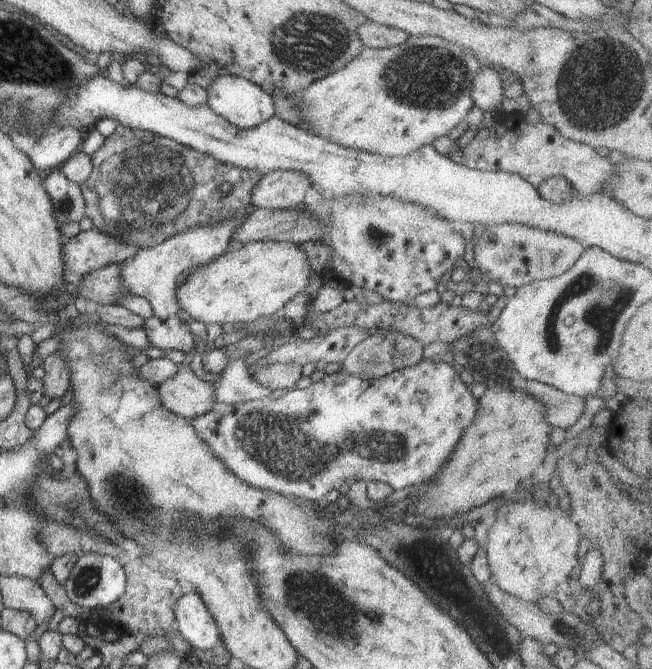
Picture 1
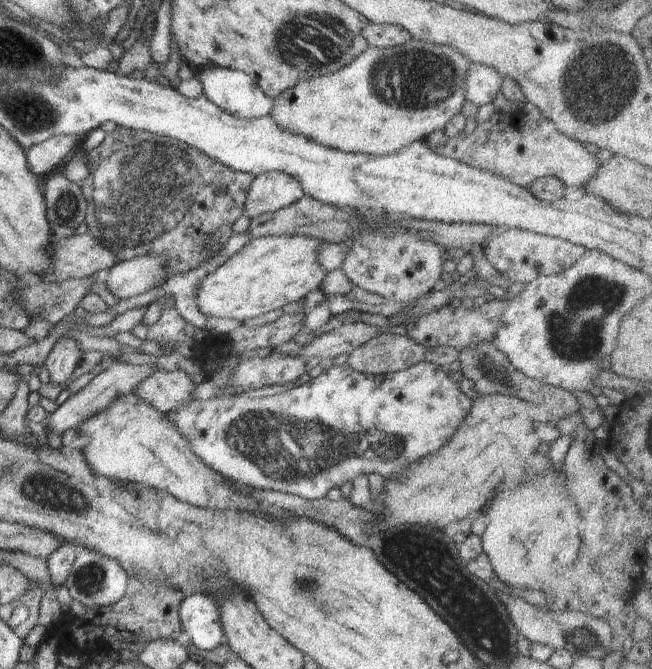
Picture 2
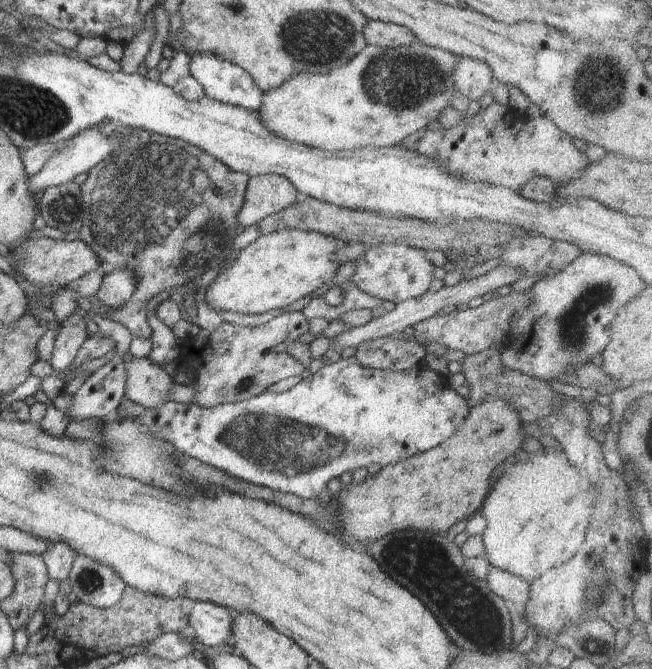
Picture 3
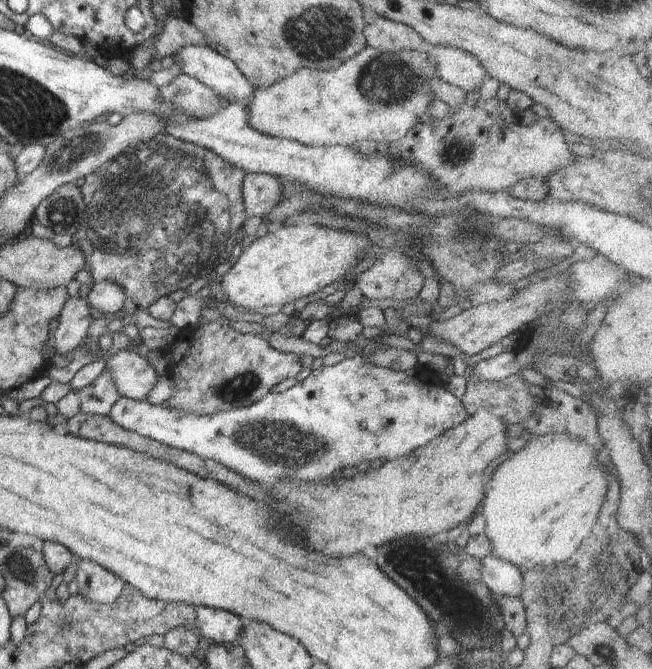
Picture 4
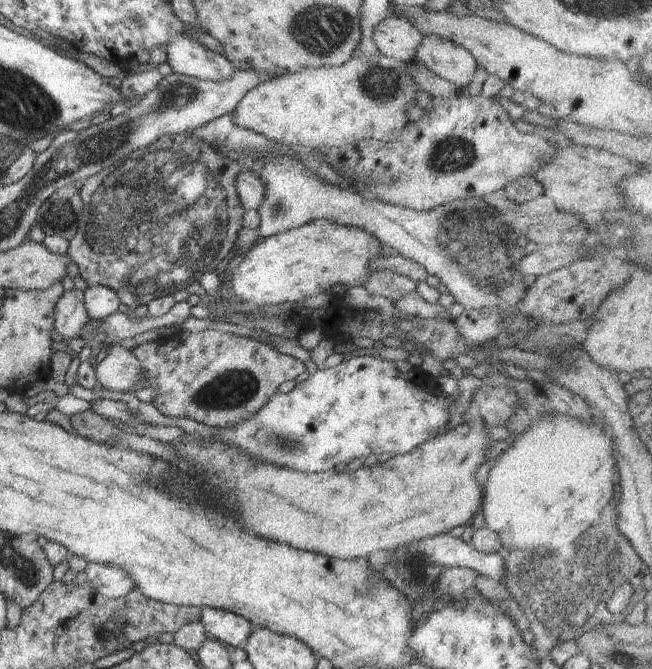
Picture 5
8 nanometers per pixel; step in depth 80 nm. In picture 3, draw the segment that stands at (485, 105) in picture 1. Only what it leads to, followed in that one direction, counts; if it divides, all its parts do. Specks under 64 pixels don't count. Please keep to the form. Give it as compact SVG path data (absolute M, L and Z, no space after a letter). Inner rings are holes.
M468 57L456 58L456 72L452 74L456 89L466 96L470 102L481 100L486 92L493 92L496 79L488 64L472 60Z

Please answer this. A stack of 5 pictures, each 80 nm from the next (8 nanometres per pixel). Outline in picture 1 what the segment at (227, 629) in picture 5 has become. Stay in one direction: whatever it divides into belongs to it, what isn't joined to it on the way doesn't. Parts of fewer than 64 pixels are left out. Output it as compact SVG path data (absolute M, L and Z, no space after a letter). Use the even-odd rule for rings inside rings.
M198 592L183 594L178 599L175 622L176 628L192 648L210 650L222 639L212 613Z

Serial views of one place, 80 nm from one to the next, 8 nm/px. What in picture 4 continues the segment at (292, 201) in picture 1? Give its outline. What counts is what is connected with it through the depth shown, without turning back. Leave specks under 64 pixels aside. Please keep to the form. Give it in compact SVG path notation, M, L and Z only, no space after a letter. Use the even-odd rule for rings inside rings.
M246 174L242 184L246 221L251 217L270 216L270 212L282 202L284 181L267 174Z

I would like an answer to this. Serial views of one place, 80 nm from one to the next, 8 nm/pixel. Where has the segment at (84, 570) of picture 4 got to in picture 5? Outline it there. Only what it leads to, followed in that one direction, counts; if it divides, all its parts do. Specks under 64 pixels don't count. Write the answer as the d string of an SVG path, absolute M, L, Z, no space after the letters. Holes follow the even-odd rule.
M89 562L85 572L86 583L110 600L126 596L136 588L132 577L124 569L110 563Z

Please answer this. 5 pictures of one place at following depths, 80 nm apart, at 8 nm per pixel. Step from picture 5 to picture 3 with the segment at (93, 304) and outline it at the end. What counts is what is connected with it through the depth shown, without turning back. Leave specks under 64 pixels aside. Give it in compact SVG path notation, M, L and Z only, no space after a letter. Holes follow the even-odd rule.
M128 268L117 269L116 272L104 274L103 283L98 292L94 294L102 305L108 308L116 308L127 303L136 290L136 278Z

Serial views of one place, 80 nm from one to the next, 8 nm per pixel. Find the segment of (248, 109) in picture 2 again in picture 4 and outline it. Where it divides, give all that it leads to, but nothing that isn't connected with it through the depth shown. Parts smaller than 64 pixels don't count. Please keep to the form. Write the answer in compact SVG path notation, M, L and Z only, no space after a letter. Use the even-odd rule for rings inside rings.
M204 45L182 46L178 52L173 54L173 59L180 64L182 73L195 77L204 86L208 86L212 92L216 92L218 96L228 98L234 103L248 106L248 102L252 100L252 96L256 92L255 87L250 84L250 80L240 72L240 68L232 60Z

